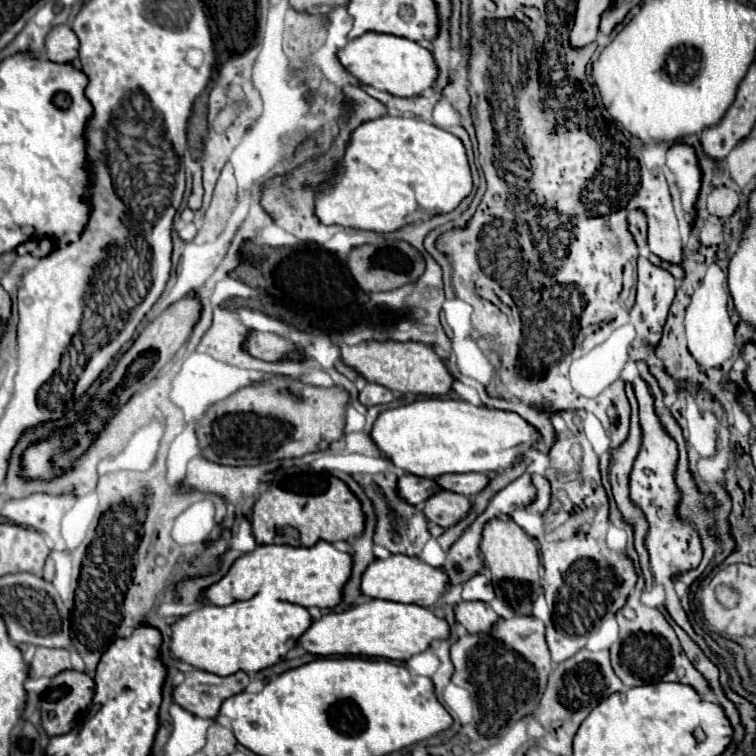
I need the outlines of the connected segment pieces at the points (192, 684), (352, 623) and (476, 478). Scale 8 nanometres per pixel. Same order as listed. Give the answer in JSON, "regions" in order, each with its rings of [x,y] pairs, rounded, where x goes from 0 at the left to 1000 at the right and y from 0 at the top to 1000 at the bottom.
{"regions":[[[[253,888],[245,901],[231,909],[231,930],[250,943],[269,951],[287,951],[290,935],[298,925],[324,914],[329,906],[329,893],[324,888],[290,896],[274,888]]],[[[493,792],[491,798],[470,800],[454,811],[435,811],[411,829],[396,845],[396,856],[414,866],[483,866],[507,869],[517,874],[538,874],[567,858],[573,848],[594,845],[594,824],[578,816],[570,806],[549,798],[522,798]]],[[[612,626],[612,628],[589,628],[589,631],[581,631],[578,639],[591,647],[591,649],[602,649],[602,652],[610,652],[610,655],[631,655],[636,652],[644,642],[647,642],[649,631],[642,628],[642,626]]]]}

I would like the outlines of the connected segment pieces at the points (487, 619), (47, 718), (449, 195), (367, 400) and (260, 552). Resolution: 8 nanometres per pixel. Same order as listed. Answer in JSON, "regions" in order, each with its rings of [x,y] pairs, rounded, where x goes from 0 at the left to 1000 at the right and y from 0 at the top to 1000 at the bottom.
{"regions":[[[[639,795],[607,798],[602,803],[602,816],[620,837],[649,837],[660,821],[660,813]]],[[[81,888],[67,898],[65,911],[54,925],[54,959],[65,975],[91,970],[115,943],[123,925],[126,901],[107,888]]],[[[504,155],[504,157],[496,157],[496,160],[485,160],[480,163],[470,176],[467,176],[467,187],[456,202],[456,218],[454,218],[454,226],[451,231],[438,239],[438,242],[427,242],[425,247],[425,255],[419,261],[419,269],[417,269],[417,276],[419,276],[419,287],[430,295],[430,298],[451,298],[451,300],[470,300],[470,303],[483,303],[483,306],[496,306],[496,308],[517,308],[517,306],[525,306],[541,295],[549,295],[549,292],[565,292],[565,290],[573,290],[575,284],[583,284],[583,282],[597,282],[599,276],[607,274],[607,269],[626,253],[626,234],[623,234],[623,221],[620,221],[620,213],[618,213],[618,202],[615,202],[615,192],[607,181],[602,181],[599,176],[583,171],[583,168],[575,168],[573,163],[565,163],[560,157],[549,157],[549,155]]],[[[485,507],[483,515],[475,520],[475,530],[480,536],[509,536],[509,533],[517,533],[520,528],[522,528],[520,517],[499,507]]],[[[422,716],[414,724],[343,721],[335,731],[316,737],[306,747],[303,758],[271,782],[271,790],[282,800],[306,800],[311,795],[327,795],[340,784],[358,784],[374,795],[401,803],[440,806],[454,795],[454,776],[464,763],[464,753],[464,734],[446,729],[433,716]]]]}

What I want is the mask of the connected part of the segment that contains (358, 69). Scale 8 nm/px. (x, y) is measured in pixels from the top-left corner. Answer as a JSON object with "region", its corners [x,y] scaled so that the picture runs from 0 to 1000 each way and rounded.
{"region":[[[483,44],[483,49],[462,54],[454,65],[448,65],[448,81],[480,112],[491,112],[525,128],[557,126],[575,110],[581,97],[575,75],[567,65],[536,49],[515,49],[504,44]]]}

